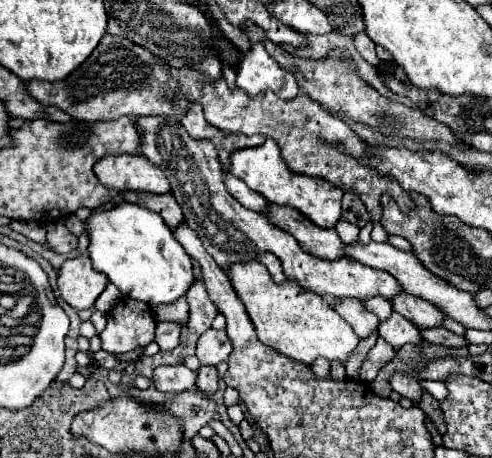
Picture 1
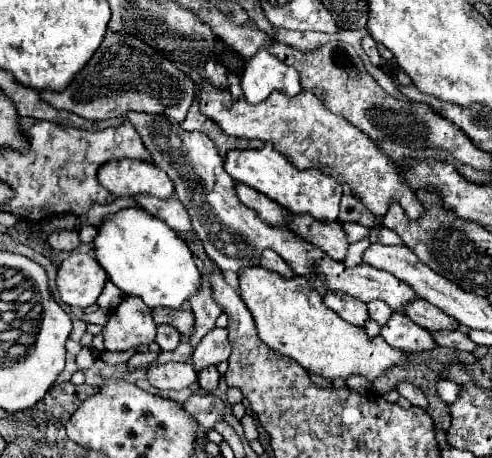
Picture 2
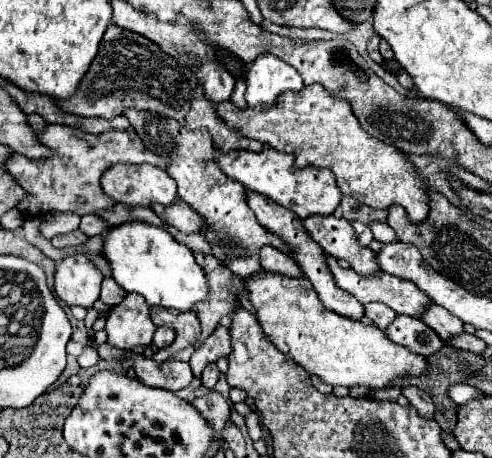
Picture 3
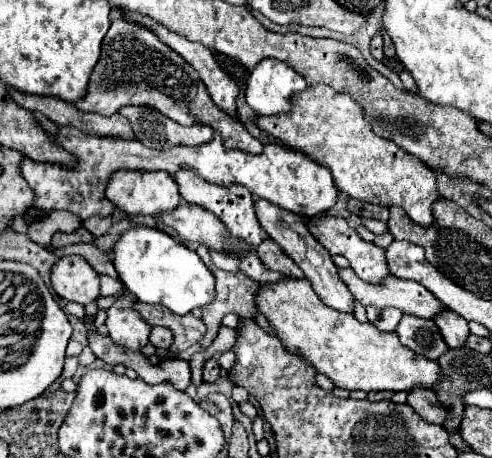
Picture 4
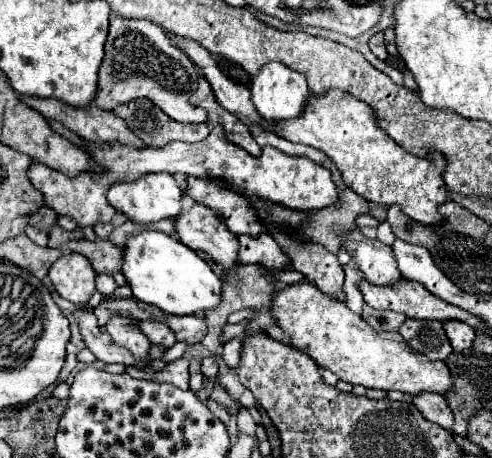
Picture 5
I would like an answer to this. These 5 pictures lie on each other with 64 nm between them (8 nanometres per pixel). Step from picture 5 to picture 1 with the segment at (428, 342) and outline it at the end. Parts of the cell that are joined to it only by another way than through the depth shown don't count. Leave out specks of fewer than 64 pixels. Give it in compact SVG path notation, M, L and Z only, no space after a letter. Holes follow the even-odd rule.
M392 312L392 316L378 326L378 332L394 350L400 350L406 344L422 344L424 342L416 324L408 322L398 312Z

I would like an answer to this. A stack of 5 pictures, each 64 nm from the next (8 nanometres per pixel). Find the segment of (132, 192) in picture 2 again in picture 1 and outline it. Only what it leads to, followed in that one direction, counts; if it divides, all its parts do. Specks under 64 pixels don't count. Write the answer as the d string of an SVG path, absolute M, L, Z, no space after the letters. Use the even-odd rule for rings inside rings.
M104 156L94 166L98 180L116 192L140 190L152 194L168 194L170 182L166 174L156 168L146 156Z

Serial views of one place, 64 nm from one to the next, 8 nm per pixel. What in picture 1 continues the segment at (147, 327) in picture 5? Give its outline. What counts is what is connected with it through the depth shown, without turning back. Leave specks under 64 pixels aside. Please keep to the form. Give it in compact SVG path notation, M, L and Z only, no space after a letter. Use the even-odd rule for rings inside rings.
M160 322L156 326L156 342L162 350L174 350L180 344L180 326L172 322Z

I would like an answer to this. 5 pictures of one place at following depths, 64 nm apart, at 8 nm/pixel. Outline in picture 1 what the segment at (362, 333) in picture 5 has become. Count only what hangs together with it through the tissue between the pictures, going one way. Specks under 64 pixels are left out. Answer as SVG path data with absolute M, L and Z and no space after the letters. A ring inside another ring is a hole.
M254 260L248 264L232 264L228 276L236 288L236 294L240 296L240 302L246 306L260 342L276 352L312 366L316 358L346 364L358 348L360 338L352 326L346 324L322 296L304 290L300 284L296 284L296 280L276 284L264 264ZM378 338L376 346L368 350L368 354L366 354L366 358L364 358L362 366L360 366L360 378L362 378L364 382L372 382L372 380L378 376L380 368L382 368L386 362L390 362L392 358L396 358L396 350L394 350L386 340Z

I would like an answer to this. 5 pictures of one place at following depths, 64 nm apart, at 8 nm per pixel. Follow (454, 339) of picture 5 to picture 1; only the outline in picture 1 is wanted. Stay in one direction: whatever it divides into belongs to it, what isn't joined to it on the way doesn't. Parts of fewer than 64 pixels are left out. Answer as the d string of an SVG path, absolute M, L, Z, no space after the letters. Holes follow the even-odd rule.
M402 292L400 296L396 296L396 300L392 300L392 306L396 312L412 320L418 328L442 326L446 318L434 304L428 304L426 300L420 300L408 292Z

